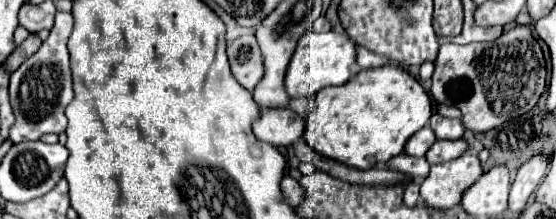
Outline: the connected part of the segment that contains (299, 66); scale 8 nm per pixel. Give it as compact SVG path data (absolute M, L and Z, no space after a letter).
M312 30L304 32L284 76L288 98L310 98L320 88L346 84L352 76L350 68L354 62L356 62L356 42L350 36L336 32L324 32L324 34L316 34Z

